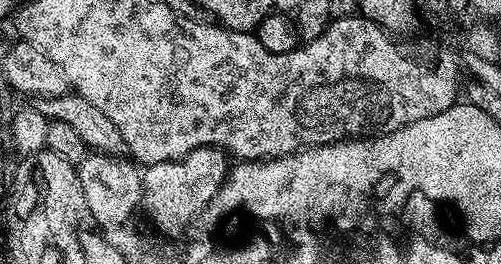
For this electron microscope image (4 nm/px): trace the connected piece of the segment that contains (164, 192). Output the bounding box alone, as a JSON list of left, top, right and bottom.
[141,147,228,237]

